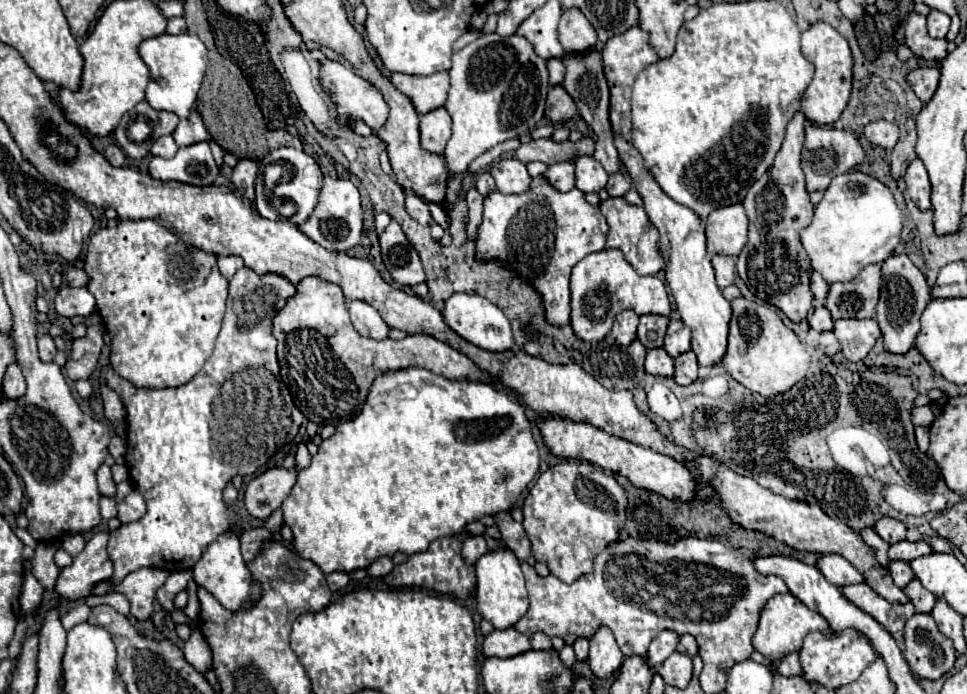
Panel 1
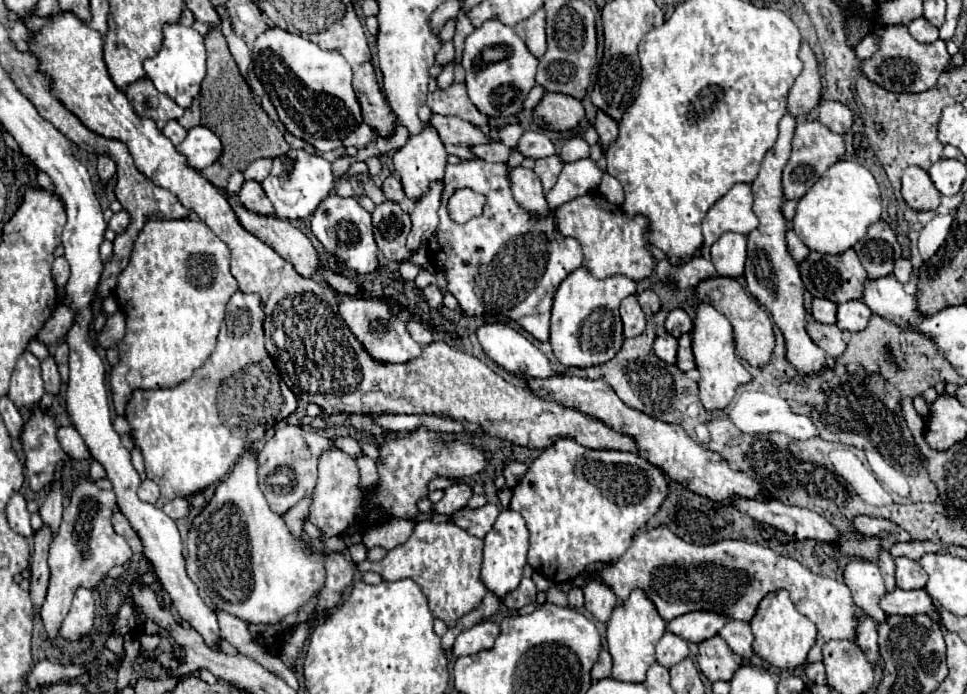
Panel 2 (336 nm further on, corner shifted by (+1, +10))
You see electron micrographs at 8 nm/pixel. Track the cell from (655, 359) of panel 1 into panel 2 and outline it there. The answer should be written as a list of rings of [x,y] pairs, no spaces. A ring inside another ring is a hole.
[[[669,332],[655,338],[653,352],[667,364],[673,364],[677,360],[677,338],[673,338]]]

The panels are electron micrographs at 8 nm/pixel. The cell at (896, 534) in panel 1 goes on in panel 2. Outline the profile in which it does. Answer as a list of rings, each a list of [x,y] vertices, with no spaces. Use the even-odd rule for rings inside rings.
[[[857,516],[853,520],[853,530],[865,538],[877,536],[877,538],[887,538],[891,542],[899,542],[901,540],[899,532],[903,532],[897,524],[883,518],[871,518],[871,516]]]

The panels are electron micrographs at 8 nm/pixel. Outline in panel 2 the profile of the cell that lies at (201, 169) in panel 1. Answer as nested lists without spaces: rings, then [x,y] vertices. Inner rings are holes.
[[[195,126],[189,130],[187,138],[177,146],[177,150],[187,156],[195,170],[203,170],[221,156],[221,140],[209,128]]]

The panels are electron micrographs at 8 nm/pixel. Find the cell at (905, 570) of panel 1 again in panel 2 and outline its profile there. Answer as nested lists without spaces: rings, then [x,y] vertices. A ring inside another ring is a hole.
[[[895,558],[897,562],[897,586],[903,590],[919,590],[925,588],[927,584],[927,574],[925,570],[919,566],[919,562],[909,560],[909,558]]]

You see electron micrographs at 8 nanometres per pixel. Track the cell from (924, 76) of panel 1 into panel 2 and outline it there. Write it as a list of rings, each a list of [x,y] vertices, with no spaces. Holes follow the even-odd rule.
[[[879,26],[875,30],[879,34],[879,50],[863,60],[861,72],[873,84],[889,90],[889,92],[925,92],[937,84],[939,74],[949,66],[949,54],[943,40],[935,40],[931,44],[917,42],[907,26]]]

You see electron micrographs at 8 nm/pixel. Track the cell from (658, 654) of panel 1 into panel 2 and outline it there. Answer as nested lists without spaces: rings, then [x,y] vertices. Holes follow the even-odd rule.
[[[699,610],[699,612],[689,612],[683,616],[677,616],[675,620],[671,620],[667,624],[667,628],[687,642],[699,644],[703,640],[713,638],[727,622],[729,622],[729,618],[725,618],[725,614]]]

